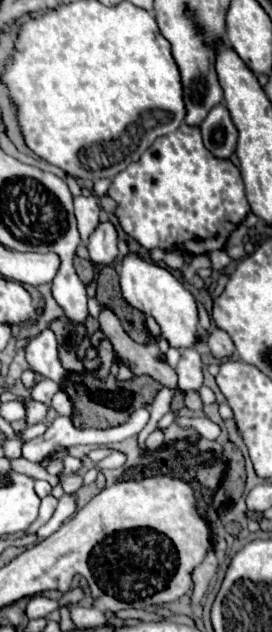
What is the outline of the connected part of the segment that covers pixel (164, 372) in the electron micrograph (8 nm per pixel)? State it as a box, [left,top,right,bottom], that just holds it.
[100,310,178,392]

